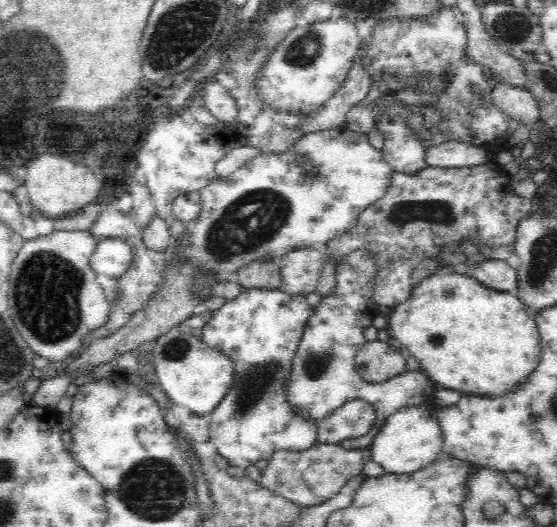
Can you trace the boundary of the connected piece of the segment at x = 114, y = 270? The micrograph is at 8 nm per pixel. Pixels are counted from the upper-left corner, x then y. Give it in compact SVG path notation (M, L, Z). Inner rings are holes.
M103 240L91 256L90 265L96 274L119 280L127 277L133 260L131 248L123 240Z

